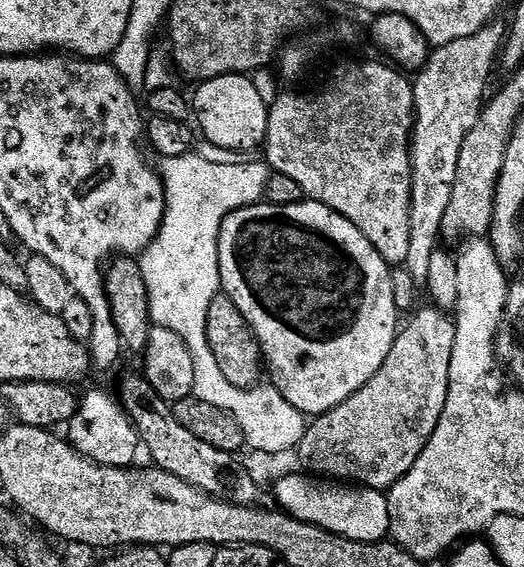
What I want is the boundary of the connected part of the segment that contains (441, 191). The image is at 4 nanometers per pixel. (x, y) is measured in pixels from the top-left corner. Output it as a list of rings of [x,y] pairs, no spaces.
[[[494,20],[484,26],[475,36],[455,40],[446,46],[438,46],[430,53],[428,62],[421,67],[413,82],[413,136],[409,144],[411,160],[411,245],[403,267],[411,274],[417,288],[427,287],[427,275],[431,256],[439,249],[443,215],[450,203],[451,188],[454,187],[455,172],[458,171],[459,152],[463,149],[463,140],[479,120],[481,107],[486,101],[485,85],[489,82],[489,73],[493,62],[498,61],[501,47],[505,45],[507,33],[504,25]]]

